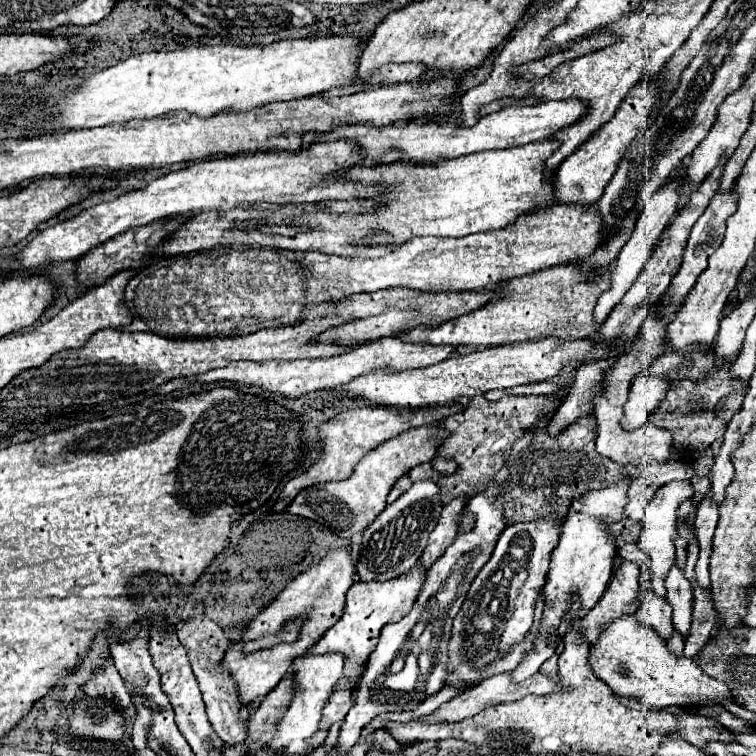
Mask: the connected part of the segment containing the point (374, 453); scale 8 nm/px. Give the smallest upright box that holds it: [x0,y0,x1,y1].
[287,425,435,535]

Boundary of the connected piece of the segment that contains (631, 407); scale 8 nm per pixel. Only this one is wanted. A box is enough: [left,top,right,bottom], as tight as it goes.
[621,369,671,431]

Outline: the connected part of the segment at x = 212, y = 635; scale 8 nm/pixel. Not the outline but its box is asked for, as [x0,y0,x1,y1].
[177,615,247,743]

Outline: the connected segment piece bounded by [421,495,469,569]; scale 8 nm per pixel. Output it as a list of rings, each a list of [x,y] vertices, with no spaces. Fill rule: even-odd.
[[[459,495],[443,507],[441,519],[439,519],[437,527],[433,529],[433,533],[429,537],[429,545],[425,547],[425,551],[421,555],[421,561],[423,561],[423,565],[427,565],[427,569],[443,555],[443,549],[447,549],[447,545],[451,545],[451,541],[455,539],[455,533],[459,529],[459,515],[463,513],[467,499],[469,499],[467,495]]]

